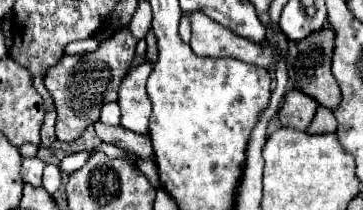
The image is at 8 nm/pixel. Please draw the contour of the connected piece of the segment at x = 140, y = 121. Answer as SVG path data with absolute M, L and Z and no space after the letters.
M143 62L127 72L119 86L117 104L121 108L121 126L135 132L147 134L147 118L151 114L151 102L147 102L145 82L153 70L153 62Z

